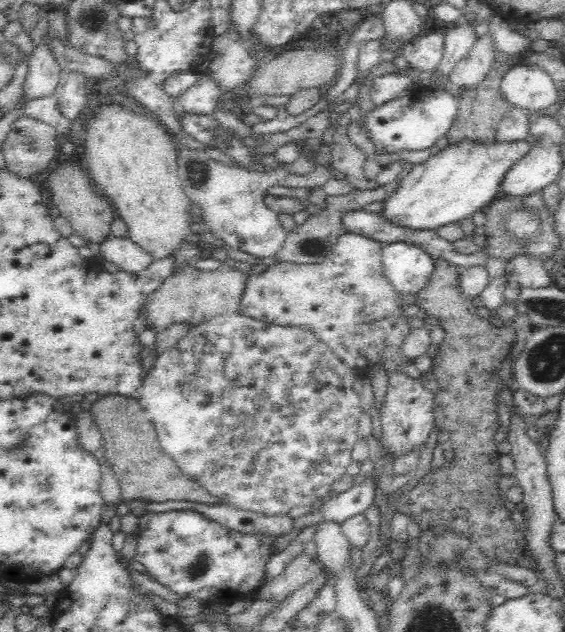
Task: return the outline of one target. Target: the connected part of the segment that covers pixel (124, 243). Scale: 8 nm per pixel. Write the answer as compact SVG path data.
M109 236L109 240L105 240L99 248L100 258L115 263L123 272L137 274L147 270L154 262L153 255L139 247L130 238Z

